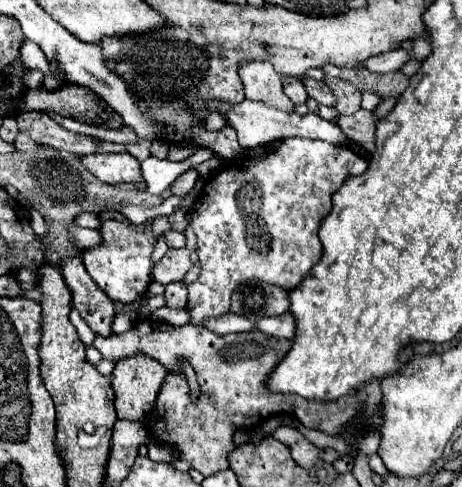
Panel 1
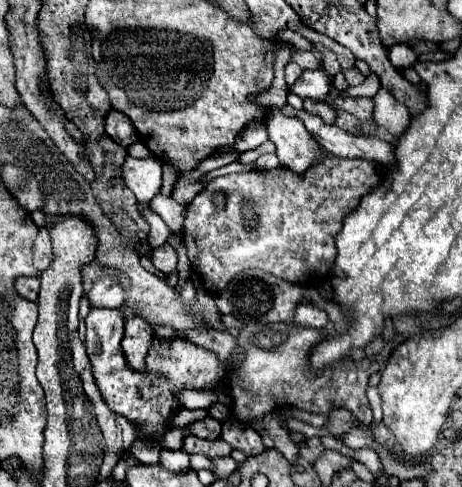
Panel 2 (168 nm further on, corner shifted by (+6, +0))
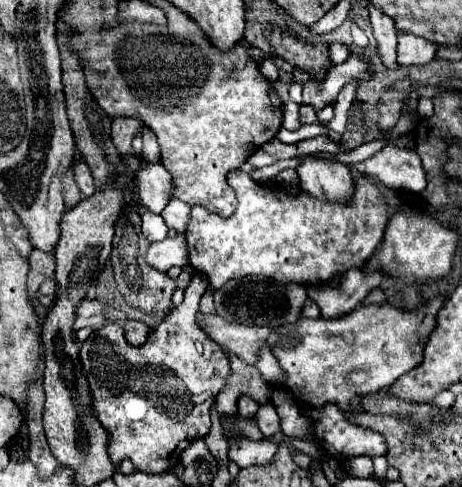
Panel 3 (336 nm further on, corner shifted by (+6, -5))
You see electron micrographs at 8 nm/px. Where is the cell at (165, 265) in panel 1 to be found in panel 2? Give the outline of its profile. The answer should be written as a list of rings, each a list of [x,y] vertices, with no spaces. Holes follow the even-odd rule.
[[[164,243],[164,245],[160,245],[158,249],[152,251],[152,263],[154,263],[154,267],[158,267],[160,271],[170,275],[172,271],[176,271],[178,255],[176,255],[176,251],[170,243]]]

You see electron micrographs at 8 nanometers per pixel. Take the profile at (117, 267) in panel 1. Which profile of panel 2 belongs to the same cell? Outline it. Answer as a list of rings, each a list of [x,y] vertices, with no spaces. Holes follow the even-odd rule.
[[[98,279],[94,281],[92,289],[88,291],[88,301],[92,307],[102,307],[102,309],[120,309],[124,303],[124,289],[116,279]]]

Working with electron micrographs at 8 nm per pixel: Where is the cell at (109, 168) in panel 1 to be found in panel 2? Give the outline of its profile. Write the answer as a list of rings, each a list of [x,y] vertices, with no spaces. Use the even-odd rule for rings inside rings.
[[[154,155],[144,159],[128,157],[124,165],[124,181],[138,201],[152,201],[162,187],[162,163]]]

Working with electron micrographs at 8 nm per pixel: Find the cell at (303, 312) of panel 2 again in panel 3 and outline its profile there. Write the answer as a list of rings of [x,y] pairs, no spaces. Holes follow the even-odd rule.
[[[352,268],[342,276],[338,288],[309,286],[307,294],[319,306],[322,318],[338,318],[360,306],[366,294],[380,286],[380,282],[382,274],[362,274],[358,268]]]

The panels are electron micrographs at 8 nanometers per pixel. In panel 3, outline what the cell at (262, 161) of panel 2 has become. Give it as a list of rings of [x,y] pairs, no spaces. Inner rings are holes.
[[[256,150],[256,152],[248,158],[248,162],[250,162],[252,166],[268,166],[268,164],[274,164],[276,158],[270,156],[270,154],[266,154],[264,150]]]

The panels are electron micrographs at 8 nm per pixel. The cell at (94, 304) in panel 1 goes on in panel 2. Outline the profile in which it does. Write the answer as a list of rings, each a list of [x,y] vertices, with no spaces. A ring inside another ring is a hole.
[[[90,309],[86,317],[86,351],[92,363],[92,375],[102,393],[106,405],[132,421],[138,427],[138,439],[144,443],[152,443],[162,449],[156,437],[162,437],[172,423],[174,413],[178,413],[182,403],[178,401],[180,389],[198,389],[208,391],[224,383],[226,367],[210,349],[190,343],[184,337],[176,337],[172,341],[152,341],[150,355],[146,355],[146,371],[134,371],[120,349],[120,341],[124,335],[124,321],[118,309]]]

